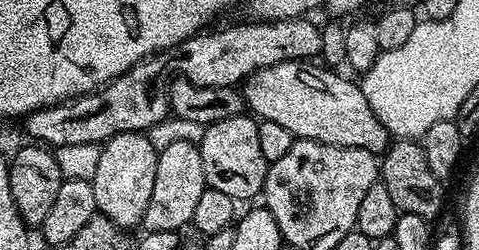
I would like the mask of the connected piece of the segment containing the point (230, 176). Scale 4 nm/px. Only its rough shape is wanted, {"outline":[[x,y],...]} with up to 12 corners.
{"outline":[[258,120],[206,125],[198,144],[209,187],[235,202],[261,193],[268,161]]}

